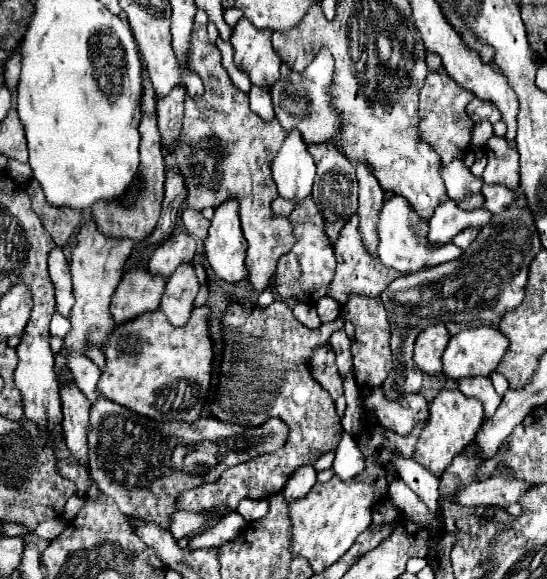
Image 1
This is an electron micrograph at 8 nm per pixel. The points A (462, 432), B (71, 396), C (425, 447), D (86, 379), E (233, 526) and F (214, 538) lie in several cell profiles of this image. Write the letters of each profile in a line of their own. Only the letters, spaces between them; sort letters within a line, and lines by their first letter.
A C
B
D
E F

